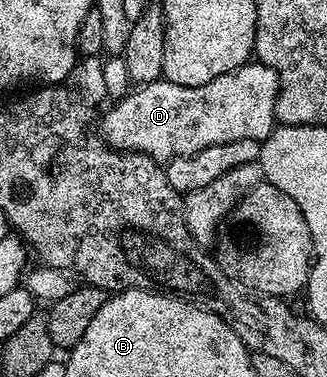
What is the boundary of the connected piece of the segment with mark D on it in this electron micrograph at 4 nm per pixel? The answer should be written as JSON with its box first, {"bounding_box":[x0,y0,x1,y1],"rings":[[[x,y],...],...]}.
{"bounding_box":[102,60,280,164],"rings":[[[249,60],[243,66],[234,68],[230,72],[226,72],[222,76],[218,76],[214,80],[210,80],[206,84],[198,84],[197,86],[183,86],[182,84],[174,84],[167,80],[159,82],[147,82],[144,86],[136,86],[131,92],[124,95],[115,103],[113,110],[108,110],[104,114],[104,130],[102,129],[102,137],[114,150],[133,150],[139,154],[145,154],[156,159],[161,164],[166,164],[172,158],[181,158],[182,156],[190,156],[194,152],[202,152],[202,148],[210,148],[214,144],[230,144],[230,140],[254,140],[258,143],[264,143],[271,136],[273,130],[276,129],[278,123],[276,121],[276,101],[278,100],[278,92],[280,91],[280,78],[274,72],[274,68],[265,66],[259,60]]]}

